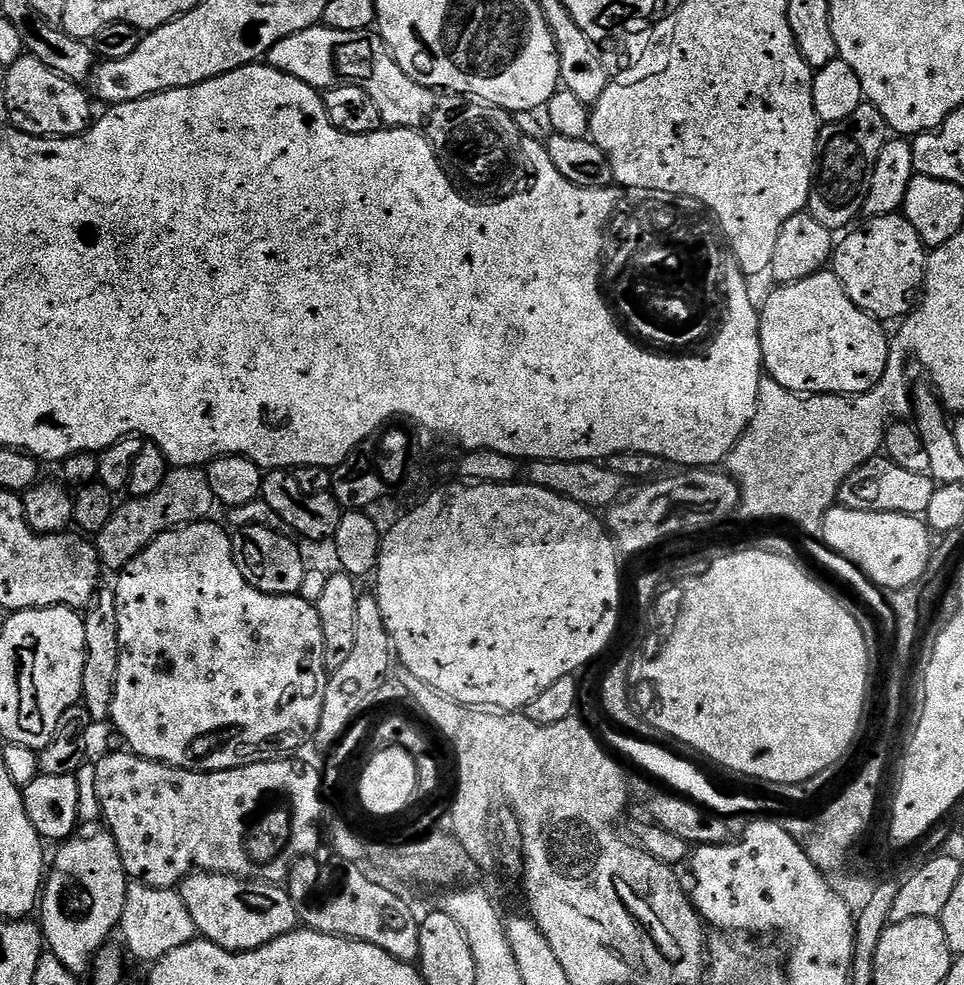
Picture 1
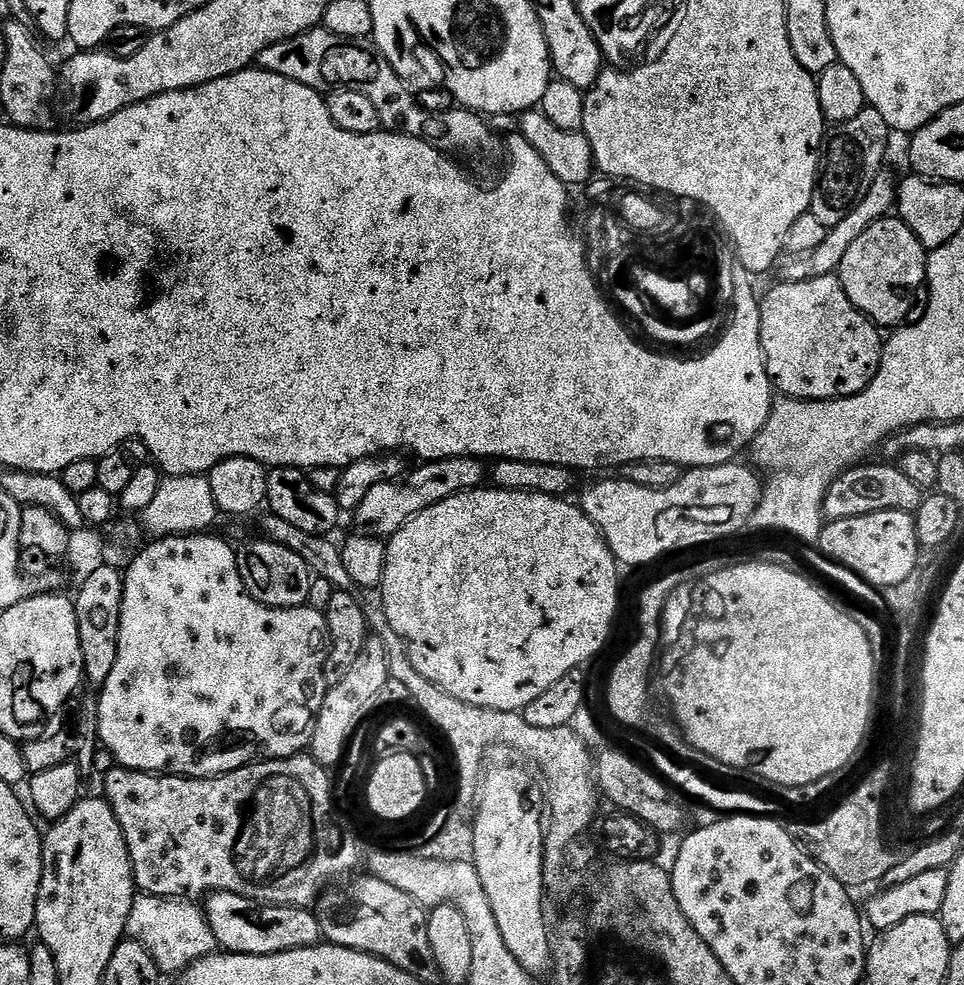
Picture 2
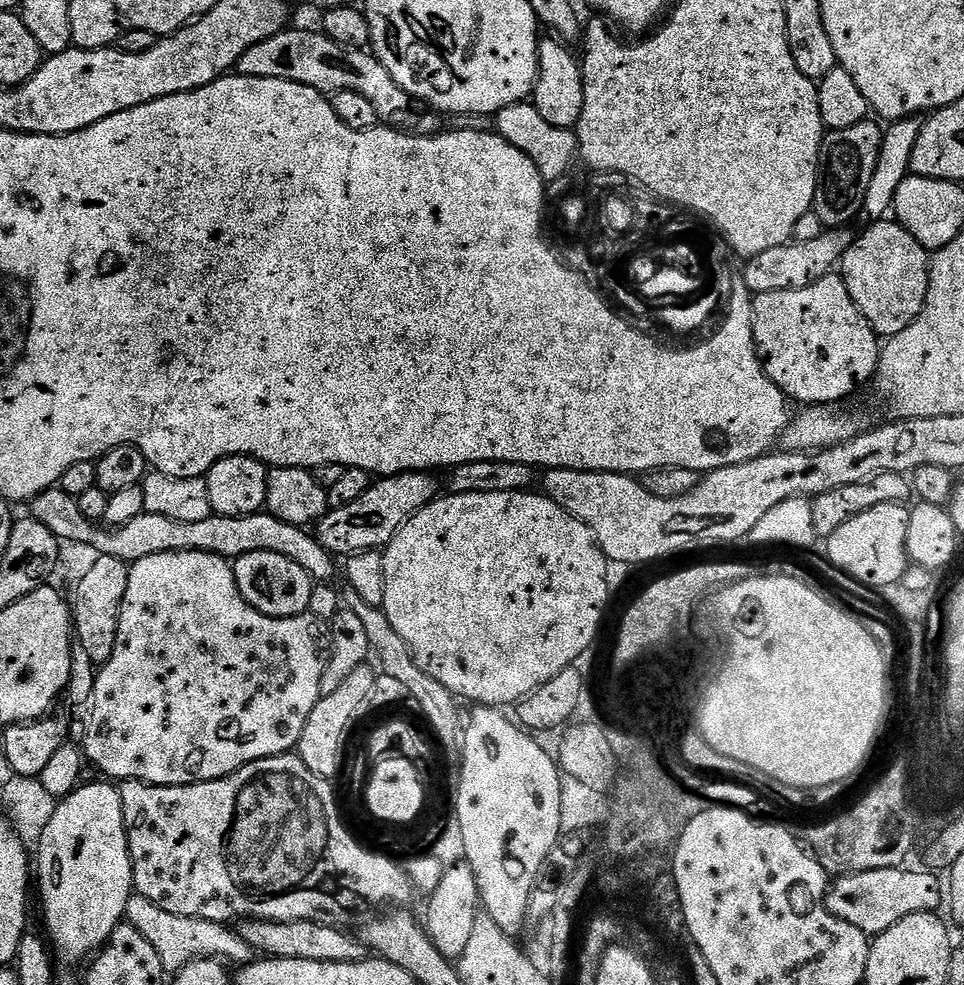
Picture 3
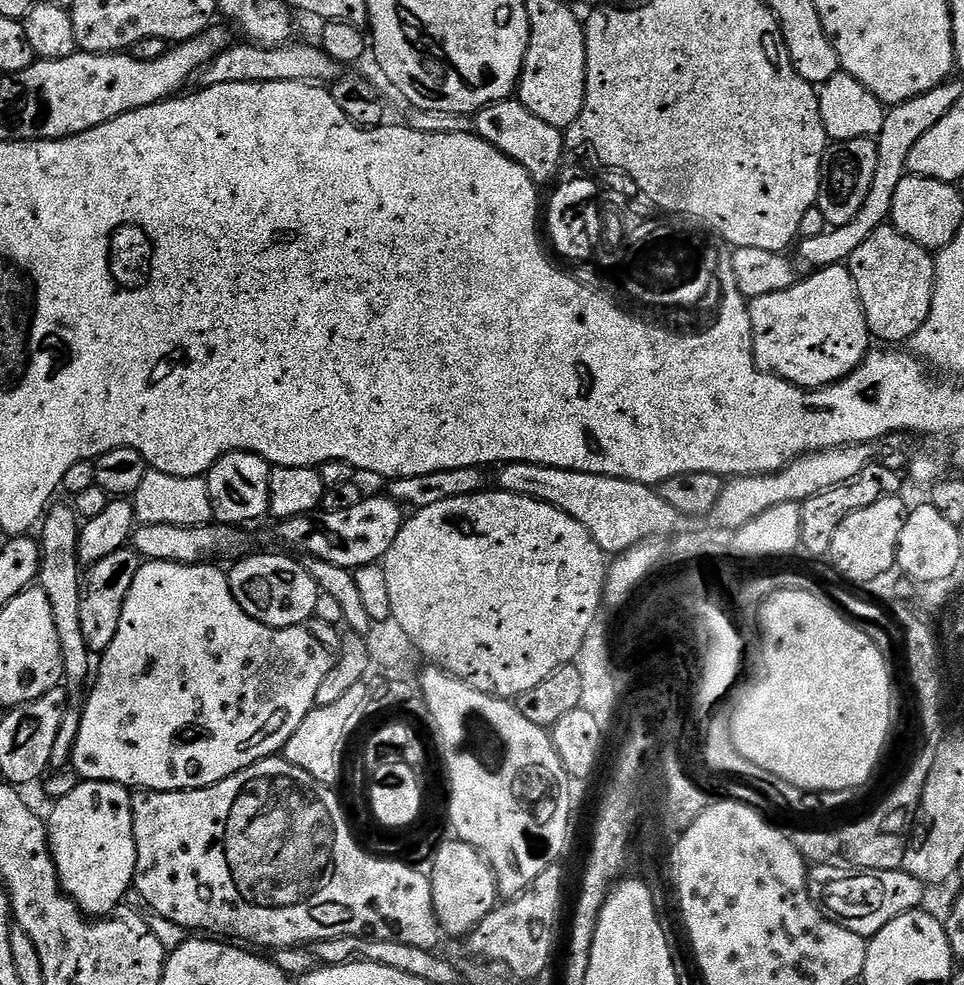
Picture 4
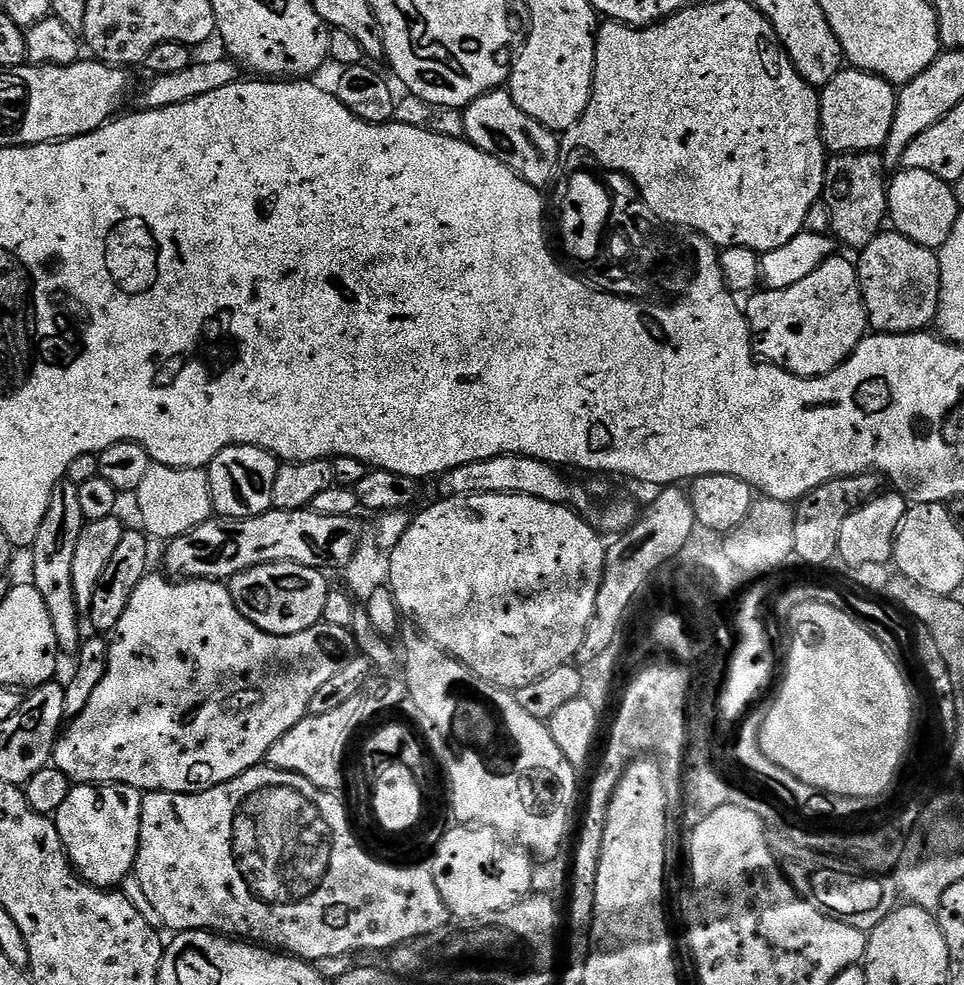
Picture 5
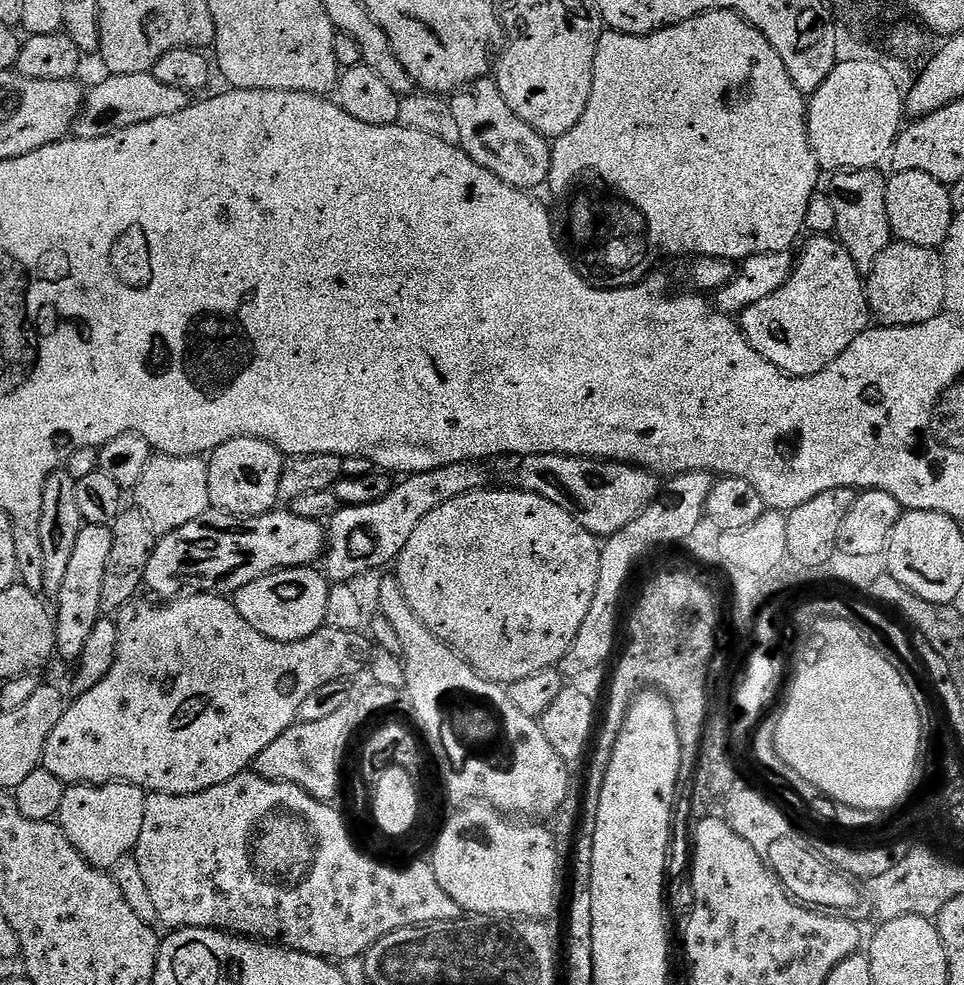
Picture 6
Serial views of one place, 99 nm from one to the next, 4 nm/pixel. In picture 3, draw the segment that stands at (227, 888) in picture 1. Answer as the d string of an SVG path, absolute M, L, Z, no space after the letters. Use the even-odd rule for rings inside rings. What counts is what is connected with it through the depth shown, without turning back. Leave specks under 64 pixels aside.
M245 920L238 933L260 954L269 954L278 960L313 960L314 962L362 962L370 953L355 935L347 936L343 927L331 928L329 924L290 922L279 924L273 920Z

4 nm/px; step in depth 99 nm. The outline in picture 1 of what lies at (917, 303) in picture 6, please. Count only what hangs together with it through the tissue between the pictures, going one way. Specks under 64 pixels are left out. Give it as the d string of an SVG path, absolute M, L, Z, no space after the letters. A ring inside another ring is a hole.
M903 214L873 216L863 222L861 228L853 227L847 233L849 236L835 245L830 257L831 271L835 272L838 282L842 282L854 306L881 322L899 321L918 303L924 286L928 252L922 238L918 238L918 230L910 226Z

